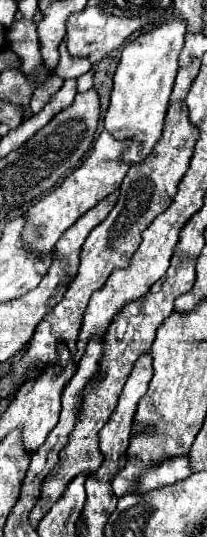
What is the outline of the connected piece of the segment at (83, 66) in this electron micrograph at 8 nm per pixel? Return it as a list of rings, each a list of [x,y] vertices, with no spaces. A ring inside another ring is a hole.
[[[64,43],[60,47],[60,63],[54,69],[54,73],[62,79],[78,79],[80,75],[90,71],[90,61],[88,59],[74,59],[68,57],[68,51],[64,49]]]

